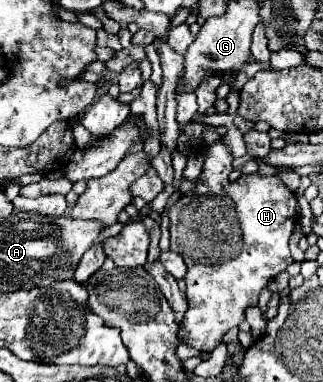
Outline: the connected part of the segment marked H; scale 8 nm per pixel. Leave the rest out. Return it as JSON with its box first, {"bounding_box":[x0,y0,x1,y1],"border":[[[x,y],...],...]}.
{"bounding_box":[169,142,297,352],"border":[[[217,142],[217,144],[213,144],[213,146],[207,146],[205,150],[207,150],[207,156],[205,156],[203,172],[201,172],[201,176],[199,176],[199,180],[197,180],[197,188],[195,188],[193,192],[189,192],[189,194],[183,194],[183,196],[179,198],[179,202],[169,210],[169,218],[171,218],[169,230],[171,230],[171,250],[173,250],[175,254],[179,254],[179,256],[185,260],[185,264],[187,264],[185,282],[187,282],[189,310],[185,312],[185,316],[183,316],[183,320],[181,320],[181,326],[179,326],[179,340],[185,342],[185,344],[189,344],[191,348],[197,348],[199,352],[213,352],[213,350],[221,344],[223,336],[225,336],[231,328],[237,328],[237,326],[245,320],[245,310],[247,310],[249,306],[257,306],[257,298],[259,298],[261,290],[269,284],[269,280],[275,278],[277,274],[285,272],[287,266],[293,262],[293,258],[291,258],[291,254],[289,254],[289,238],[291,238],[291,234],[293,234],[295,220],[297,220],[297,198],[295,198],[295,194],[283,184],[283,180],[281,180],[277,174],[273,174],[273,176],[249,174],[249,176],[241,176],[241,178],[235,180],[235,182],[229,182],[227,174],[231,172],[231,164],[229,164],[229,162],[233,160],[233,156],[231,156],[231,152],[227,150],[227,146],[223,146],[221,142]]]}

